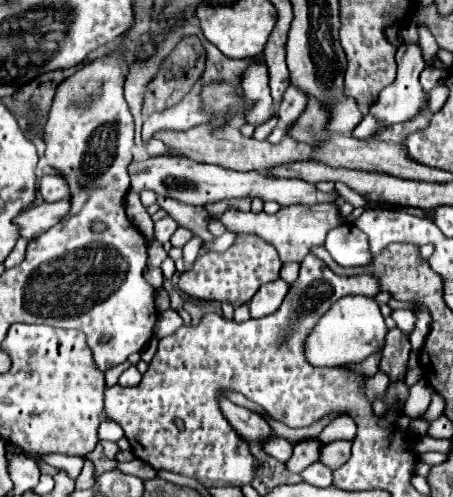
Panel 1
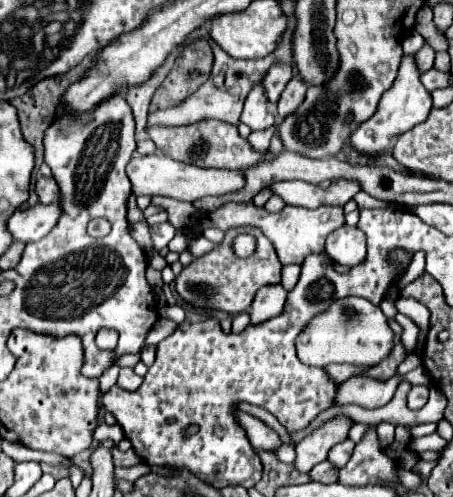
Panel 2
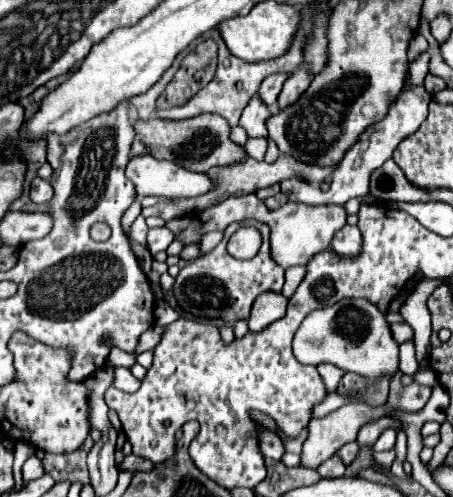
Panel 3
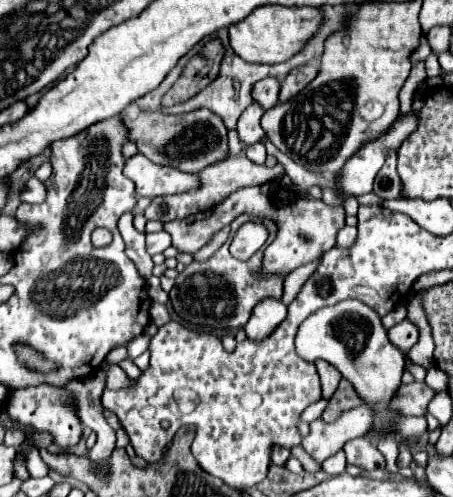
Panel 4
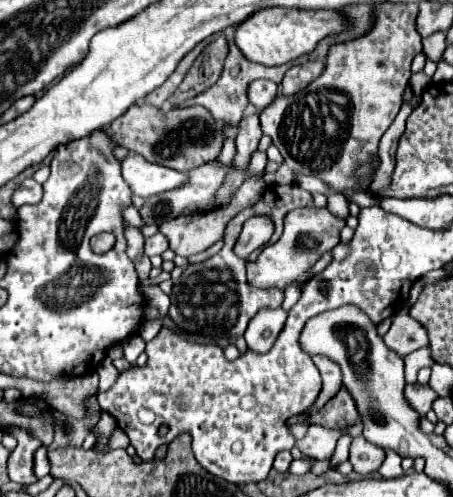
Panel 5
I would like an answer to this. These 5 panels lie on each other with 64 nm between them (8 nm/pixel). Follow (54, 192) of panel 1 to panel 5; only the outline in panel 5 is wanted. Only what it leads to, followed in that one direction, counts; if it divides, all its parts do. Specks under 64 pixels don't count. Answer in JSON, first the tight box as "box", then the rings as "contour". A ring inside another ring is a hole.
{"box":[12,178,42,208],"contour":[[[26,178],[20,184],[20,188],[14,192],[12,204],[18,208],[24,204],[36,204],[40,202],[40,198],[42,198],[42,184],[38,184],[34,178]]]}

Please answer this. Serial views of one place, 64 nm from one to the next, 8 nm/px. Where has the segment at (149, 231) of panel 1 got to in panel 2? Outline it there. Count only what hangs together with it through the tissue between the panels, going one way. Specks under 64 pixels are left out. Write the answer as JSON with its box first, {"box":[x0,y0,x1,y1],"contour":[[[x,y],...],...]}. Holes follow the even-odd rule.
{"box":[128,194,146,224],"contour":[[[132,194],[132,196],[130,196],[130,200],[128,200],[128,222],[130,222],[130,224],[146,222],[144,212],[136,206],[136,196],[134,196],[134,194]]]}

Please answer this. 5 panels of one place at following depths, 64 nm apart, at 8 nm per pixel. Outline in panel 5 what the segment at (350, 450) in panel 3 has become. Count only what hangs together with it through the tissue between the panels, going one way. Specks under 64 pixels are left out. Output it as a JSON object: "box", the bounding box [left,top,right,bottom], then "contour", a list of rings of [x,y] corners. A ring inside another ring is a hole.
{"box":[350,436,384,476],"contour":[[[356,436],[352,440],[352,452],[350,452],[350,464],[354,466],[354,472],[366,476],[376,472],[384,462],[384,450],[376,448],[374,444],[368,444],[364,436]]]}

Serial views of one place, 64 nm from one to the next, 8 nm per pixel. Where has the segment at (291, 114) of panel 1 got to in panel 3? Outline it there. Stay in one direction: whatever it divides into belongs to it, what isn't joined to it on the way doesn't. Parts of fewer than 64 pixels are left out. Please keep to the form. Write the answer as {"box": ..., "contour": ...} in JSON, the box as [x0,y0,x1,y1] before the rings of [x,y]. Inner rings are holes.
{"box":[278,68,312,110],"contour":[[[298,68],[296,72],[292,72],[290,78],[284,82],[284,88],[282,88],[280,96],[278,96],[280,110],[292,106],[300,98],[300,94],[306,92],[310,80],[312,80],[312,76],[308,76],[308,70],[306,68]]]}

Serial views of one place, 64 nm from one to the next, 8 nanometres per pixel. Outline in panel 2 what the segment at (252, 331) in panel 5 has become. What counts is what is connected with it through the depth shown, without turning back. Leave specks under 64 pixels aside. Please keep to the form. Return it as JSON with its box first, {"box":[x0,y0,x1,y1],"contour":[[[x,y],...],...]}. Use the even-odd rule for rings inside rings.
{"box":[250,284,286,324],"contour":[[[282,284],[276,286],[264,286],[258,290],[252,306],[250,306],[250,322],[258,324],[264,322],[272,316],[278,316],[284,308],[284,300],[286,300],[286,290]]]}

